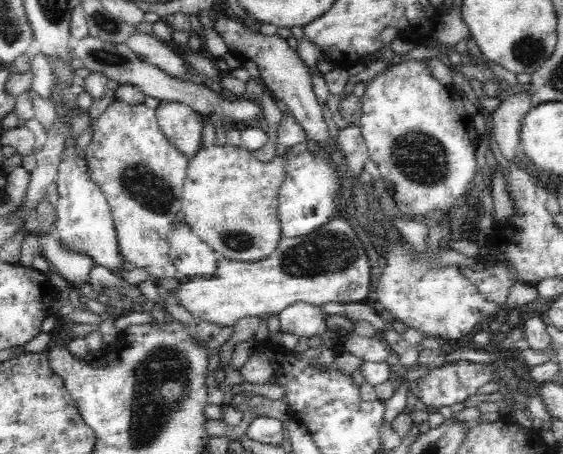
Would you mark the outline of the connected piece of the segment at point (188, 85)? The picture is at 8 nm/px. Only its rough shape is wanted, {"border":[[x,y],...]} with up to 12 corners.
{"border":[[91,35],[73,43],[89,71],[145,96],[181,101],[232,121],[262,114],[249,98],[227,100],[141,60],[125,43]]}

